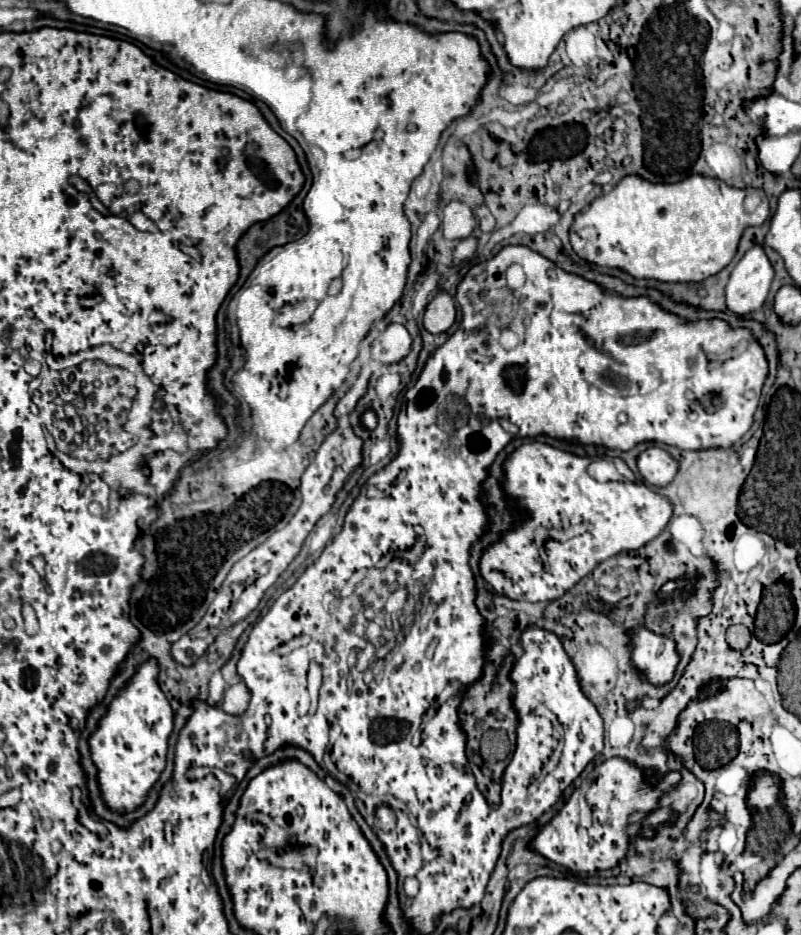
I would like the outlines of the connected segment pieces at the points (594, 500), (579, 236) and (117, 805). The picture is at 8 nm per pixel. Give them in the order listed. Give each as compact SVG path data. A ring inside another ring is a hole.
M522 444L504 462L504 490L518 500L518 508L526 510L530 518L504 534L500 542L484 550L480 572L484 580L502 596L512 600L556 600L568 592L580 578L592 572L602 560L620 552L630 552L646 546L660 536L672 518L672 504L642 480L624 474L622 482L596 482L588 474L586 458L562 452L548 444ZM536 528L560 530L564 540L548 540L546 562L540 558L534 544ZM592 528L600 528L598 544L590 544Z
M628 174L574 216L570 244L582 260L622 268L634 278L702 282L734 258L744 228L760 226L768 216L768 198L758 188L738 190L702 174L674 184L652 184Z
M148 660L138 668L126 690L112 700L106 716L90 736L90 752L98 768L100 790L112 810L132 812L146 800L148 790L166 766L172 720L172 708L158 686L158 664L156 660Z

